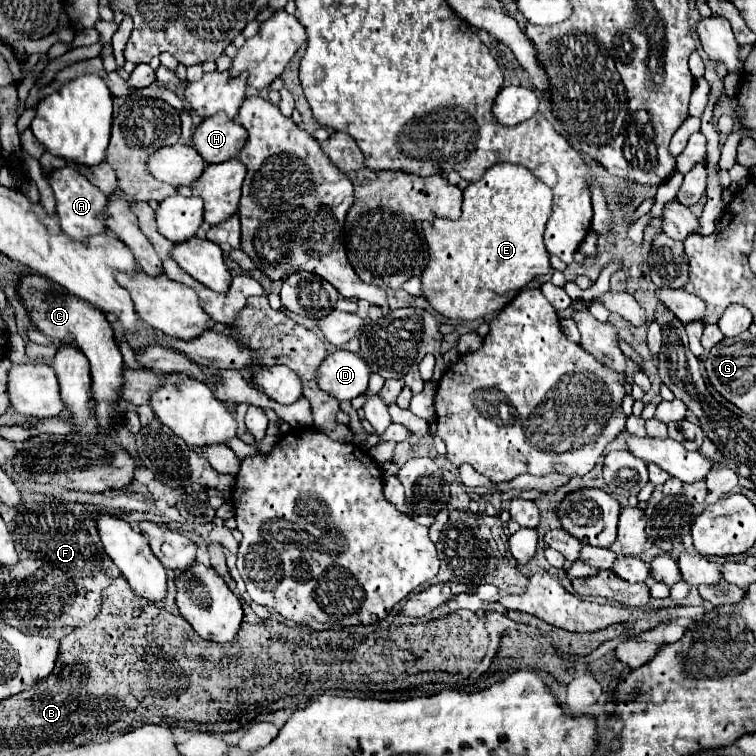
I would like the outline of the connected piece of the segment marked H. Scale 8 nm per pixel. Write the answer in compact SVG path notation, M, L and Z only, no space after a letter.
M223 114L205 118L193 132L193 148L207 164L219 164L237 158L245 140L245 128L227 120Z

